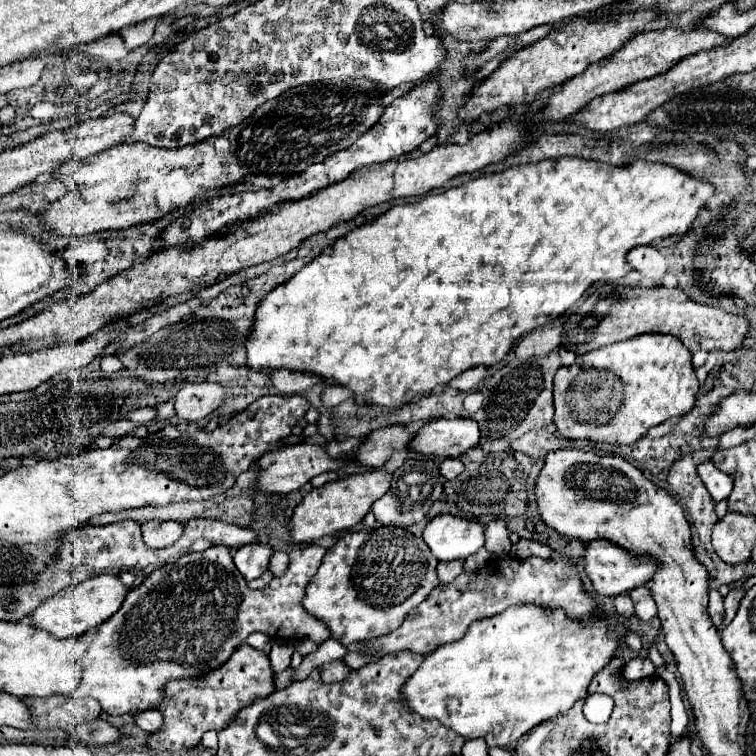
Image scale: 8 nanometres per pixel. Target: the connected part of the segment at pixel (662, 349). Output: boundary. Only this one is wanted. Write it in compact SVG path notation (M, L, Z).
M639 335L621 343L613 343L587 355L579 355L573 365L555 373L555 425L565 439L589 439L611 445L631 445L647 435L647 431L669 417L685 415L695 405L699 379L691 363L691 353L675 335Z

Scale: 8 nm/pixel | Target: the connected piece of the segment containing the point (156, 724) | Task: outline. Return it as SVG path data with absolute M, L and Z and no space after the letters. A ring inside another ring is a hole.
M159 709L141 711L139 715L135 715L135 723L147 733L155 733L159 731L159 727L163 727L163 713Z

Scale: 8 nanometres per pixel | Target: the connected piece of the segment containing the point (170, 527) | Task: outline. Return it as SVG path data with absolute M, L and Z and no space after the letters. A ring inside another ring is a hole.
M147 521L141 525L141 531L145 545L159 549L171 547L183 535L183 525L177 521Z

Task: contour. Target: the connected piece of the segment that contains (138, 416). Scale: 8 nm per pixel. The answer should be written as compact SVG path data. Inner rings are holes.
M141 407L141 409L135 409L135 411L127 413L127 419L129 421L137 421L137 423L147 423L153 417L155 417L155 409L153 407Z

